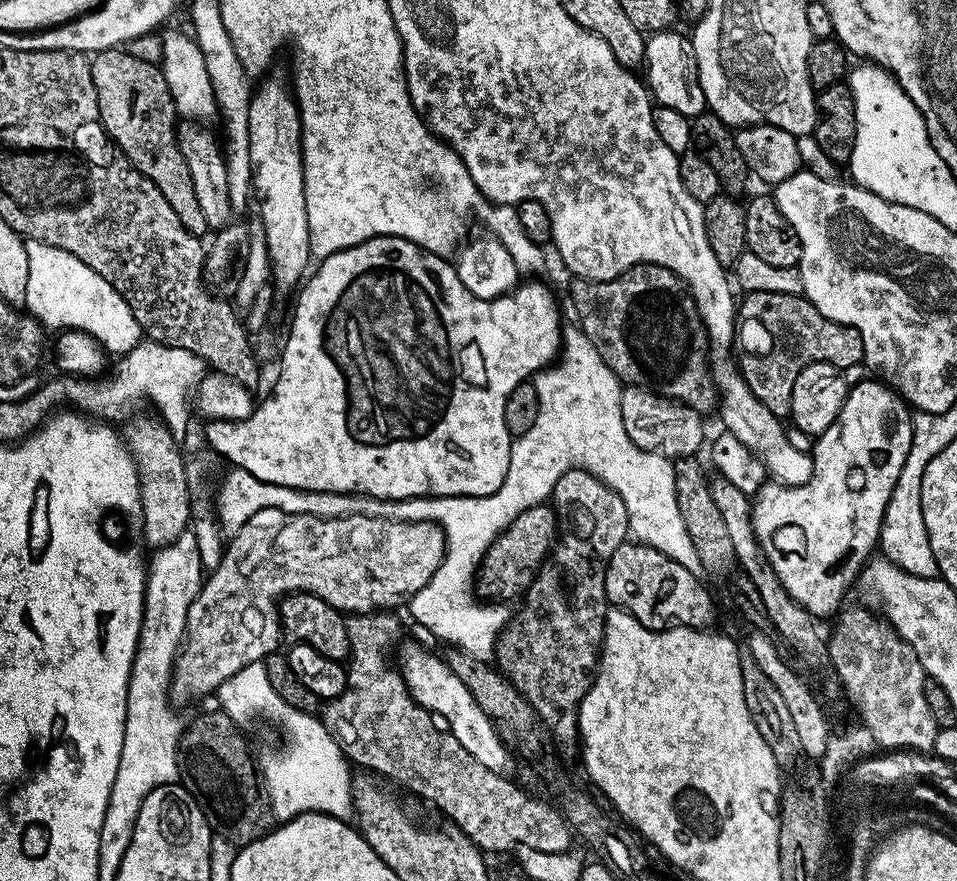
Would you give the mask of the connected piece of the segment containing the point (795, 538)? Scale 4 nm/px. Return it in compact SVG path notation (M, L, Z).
M876 378L868 379L872 380L864 380L861 384L853 383L851 387L849 387L848 396L844 400L844 405L836 421L834 421L822 435L815 437L813 444L816 445L810 448L812 476L806 483L794 485L767 482L768 484L762 485L761 488L757 490L756 496L754 492L754 499L752 500L752 525L754 526L754 534L766 554L770 566L774 566L774 574L778 574L782 586L786 586L790 598L797 600L809 614L817 618L823 618L823 616L828 615L831 617L833 613L845 603L845 601L843 602L844 595L851 590L852 584L854 588L854 585L860 579L860 572L864 568L864 565L868 563L870 557L877 551L880 542L880 527L884 521L884 511L890 502L890 494L898 482L898 474L902 474L902 466L906 462L906 454L910 454L912 421L914 416L910 411L909 405L896 392L893 392L887 384Z

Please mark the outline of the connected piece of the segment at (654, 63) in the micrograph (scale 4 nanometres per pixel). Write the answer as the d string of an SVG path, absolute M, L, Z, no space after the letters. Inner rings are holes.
M676 31L653 32L647 37L643 62L643 67L648 68L646 87L657 105L670 107L678 114L691 118L705 111L704 91L698 78L698 62L694 58L691 39Z

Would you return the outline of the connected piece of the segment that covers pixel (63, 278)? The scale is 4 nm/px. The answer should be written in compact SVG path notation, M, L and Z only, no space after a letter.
M37 240L26 243L26 254L30 258L30 282L26 282L26 308L31 315L40 321L45 329L63 330L73 328L90 334L98 341L105 353L123 354L129 352L140 343L142 333L138 326L138 318L130 310L130 306L86 262L74 258L61 248L46 246Z

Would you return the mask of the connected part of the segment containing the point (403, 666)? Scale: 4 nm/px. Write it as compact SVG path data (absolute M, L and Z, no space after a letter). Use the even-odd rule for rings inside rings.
M403 644L399 645L401 648L398 667L408 687L408 693L415 698L416 703L421 704L427 712L431 712L433 717L446 718L452 736L458 738L462 746L466 746L474 762L482 762L486 770L494 770L501 774L507 773L510 749L496 733L496 726L492 719L484 713L482 706L478 706L478 702L474 702L470 690L462 686L458 676L448 668L447 663L441 657L439 660L434 653L427 652L426 649L419 648L416 644Z

